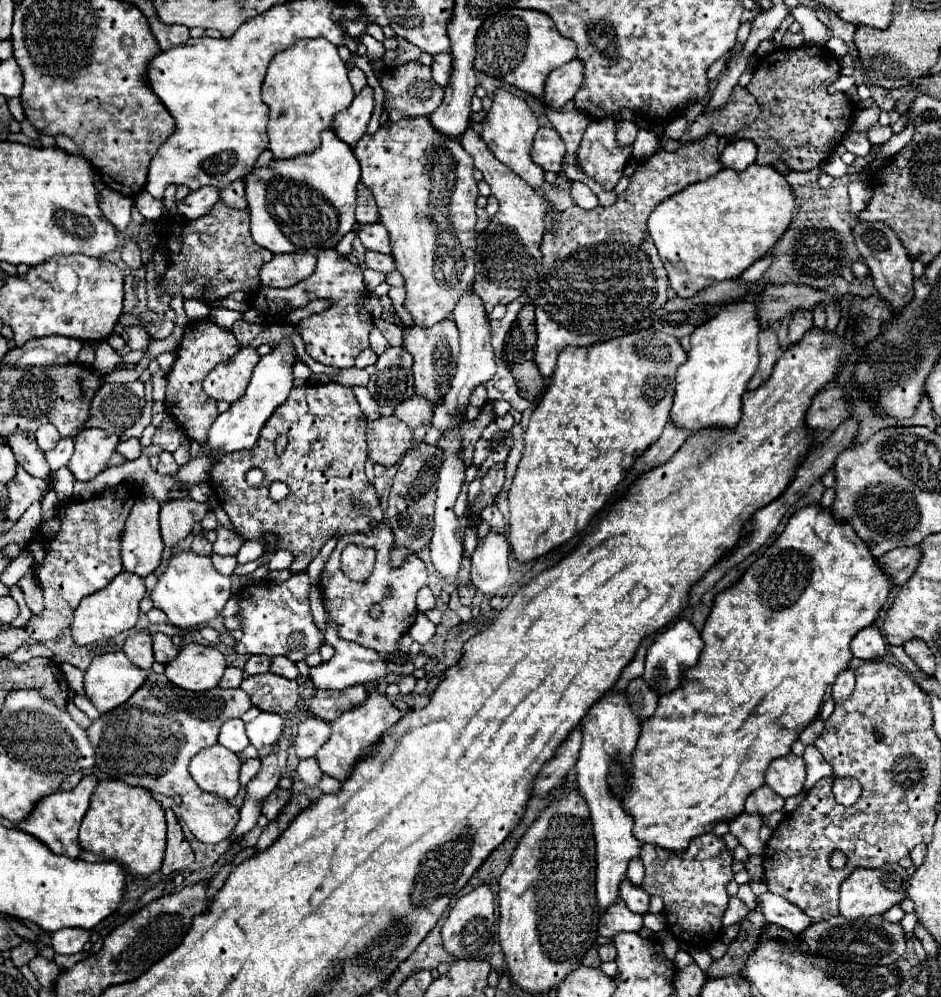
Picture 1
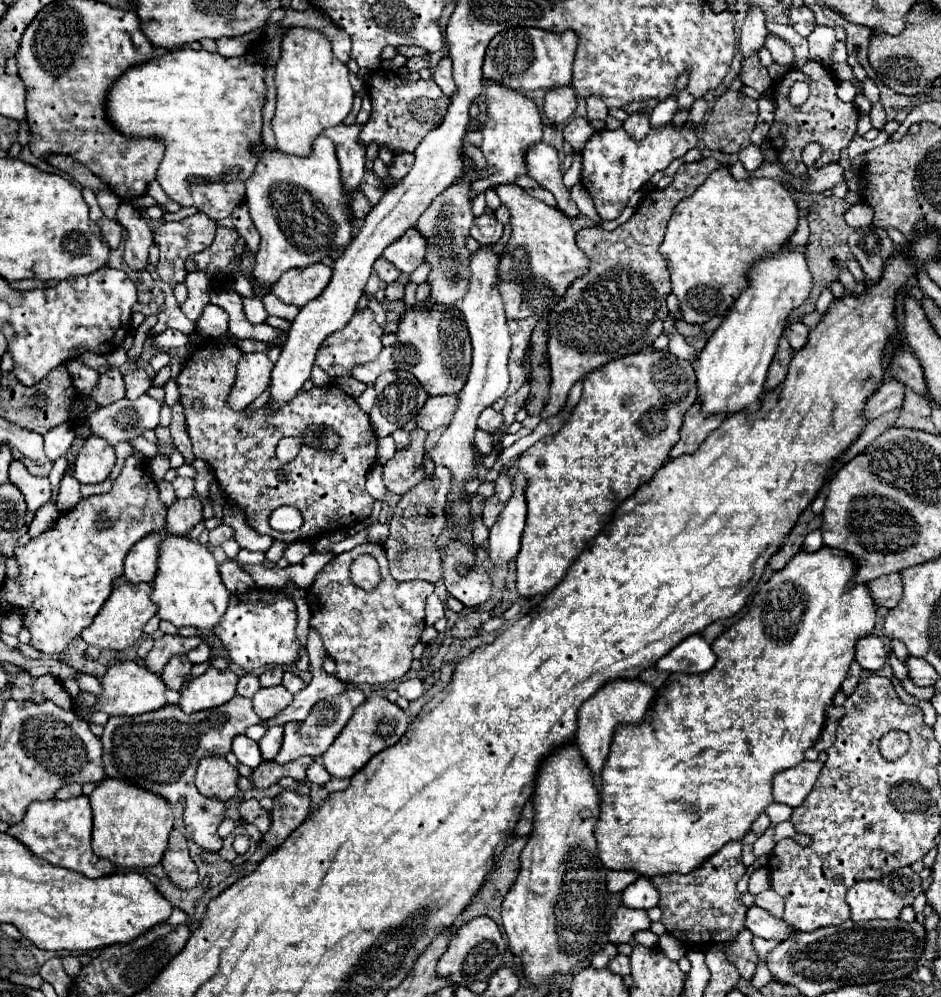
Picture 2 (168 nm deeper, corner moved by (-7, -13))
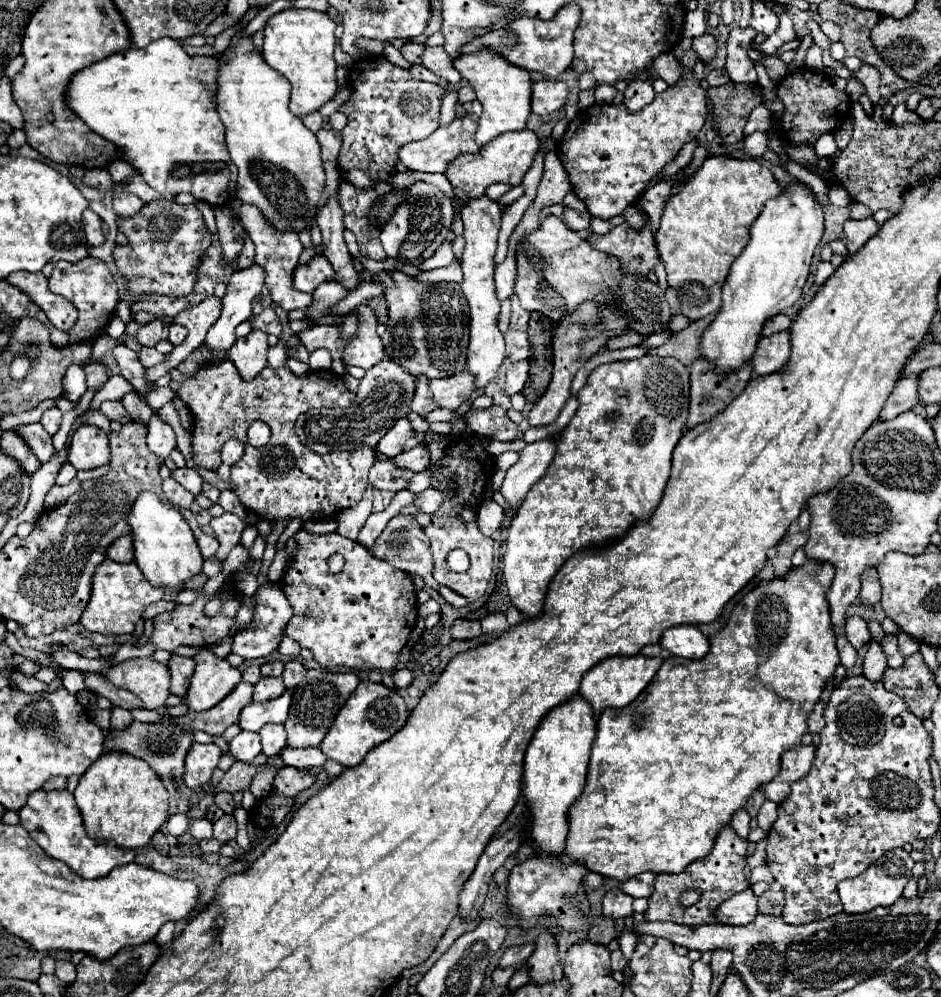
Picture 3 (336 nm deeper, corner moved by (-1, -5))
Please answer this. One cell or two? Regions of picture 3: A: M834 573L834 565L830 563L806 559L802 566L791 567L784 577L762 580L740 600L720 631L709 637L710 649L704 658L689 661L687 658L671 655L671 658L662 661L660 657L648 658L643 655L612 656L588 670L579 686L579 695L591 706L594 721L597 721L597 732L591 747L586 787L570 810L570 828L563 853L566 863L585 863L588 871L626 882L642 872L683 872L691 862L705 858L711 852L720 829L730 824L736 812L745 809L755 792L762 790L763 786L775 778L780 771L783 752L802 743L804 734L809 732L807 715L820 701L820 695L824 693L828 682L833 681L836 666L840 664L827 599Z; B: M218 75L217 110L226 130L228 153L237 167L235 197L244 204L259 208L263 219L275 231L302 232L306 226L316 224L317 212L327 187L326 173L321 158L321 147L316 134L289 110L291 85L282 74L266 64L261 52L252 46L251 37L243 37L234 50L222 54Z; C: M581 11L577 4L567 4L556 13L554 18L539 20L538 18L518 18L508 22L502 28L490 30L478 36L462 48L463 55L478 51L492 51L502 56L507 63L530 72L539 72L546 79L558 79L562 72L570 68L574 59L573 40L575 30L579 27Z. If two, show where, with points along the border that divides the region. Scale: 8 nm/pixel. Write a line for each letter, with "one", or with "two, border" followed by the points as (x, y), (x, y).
A: two, border (663, 661), (645, 688), (628, 705), (620, 708), (607, 708), (597, 720)
B: one
C: one

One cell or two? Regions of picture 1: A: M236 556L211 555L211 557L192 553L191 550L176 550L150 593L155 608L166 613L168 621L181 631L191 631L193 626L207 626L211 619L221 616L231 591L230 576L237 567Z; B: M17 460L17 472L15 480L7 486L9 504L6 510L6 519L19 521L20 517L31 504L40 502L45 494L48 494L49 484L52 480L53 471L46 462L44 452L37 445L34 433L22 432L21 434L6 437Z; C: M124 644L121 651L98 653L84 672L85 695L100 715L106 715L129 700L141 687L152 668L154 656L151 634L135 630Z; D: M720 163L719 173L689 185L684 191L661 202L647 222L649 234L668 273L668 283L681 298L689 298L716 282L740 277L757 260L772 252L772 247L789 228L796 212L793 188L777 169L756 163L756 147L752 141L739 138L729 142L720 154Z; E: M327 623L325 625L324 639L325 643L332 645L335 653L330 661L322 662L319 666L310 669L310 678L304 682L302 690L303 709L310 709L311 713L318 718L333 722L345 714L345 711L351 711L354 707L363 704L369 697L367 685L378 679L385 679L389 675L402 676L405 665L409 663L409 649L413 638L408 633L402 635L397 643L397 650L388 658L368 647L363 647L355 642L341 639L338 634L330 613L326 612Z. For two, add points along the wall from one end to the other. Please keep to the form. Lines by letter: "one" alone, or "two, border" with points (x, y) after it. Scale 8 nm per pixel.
A: two, border (210, 557), (212, 564), (222, 574), (229, 576)
B: two, border (18, 463), (33, 476), (50, 481)
C: two, border (122, 649), (122, 652), (134, 664), (147, 672)
D: two, border (755, 163), (753, 162), (739, 171), (733, 168), (722, 168)
E: two, border (310, 678), (309, 681), (320, 689), (340, 689), (360, 683), (366, 685)

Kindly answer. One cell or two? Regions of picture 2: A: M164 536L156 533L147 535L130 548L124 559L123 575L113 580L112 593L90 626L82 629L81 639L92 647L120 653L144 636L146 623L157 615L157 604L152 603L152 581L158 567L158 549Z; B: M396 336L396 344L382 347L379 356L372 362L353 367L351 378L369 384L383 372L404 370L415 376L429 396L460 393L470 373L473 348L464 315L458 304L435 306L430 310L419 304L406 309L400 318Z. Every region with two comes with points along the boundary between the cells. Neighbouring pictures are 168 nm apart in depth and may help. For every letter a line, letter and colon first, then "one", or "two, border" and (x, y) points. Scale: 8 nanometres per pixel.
A: two, border (122, 575), (134, 583), (150, 583)
B: one

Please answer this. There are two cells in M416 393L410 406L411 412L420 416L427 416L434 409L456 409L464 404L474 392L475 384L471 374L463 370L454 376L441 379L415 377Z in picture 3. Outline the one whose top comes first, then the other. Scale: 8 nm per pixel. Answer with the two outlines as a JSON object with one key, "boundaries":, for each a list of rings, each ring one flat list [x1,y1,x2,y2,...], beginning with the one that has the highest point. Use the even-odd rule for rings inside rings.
{"boundaries":[[[464,369,463,372,448,378,430,379,429,388,437,409,456,411,470,398,475,384,472,382,471,374]],[[415,377,416,393,410,406,411,412,415,412,420,416,427,416,428,413,437,409,437,404,432,399,429,381,426,377]]]}

